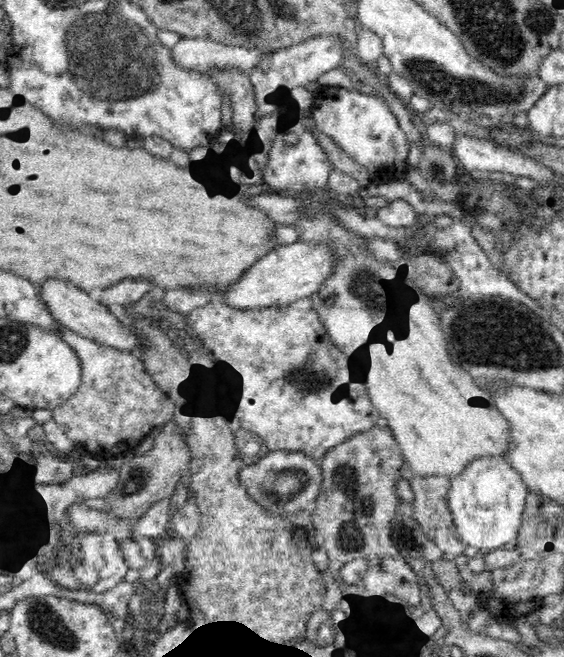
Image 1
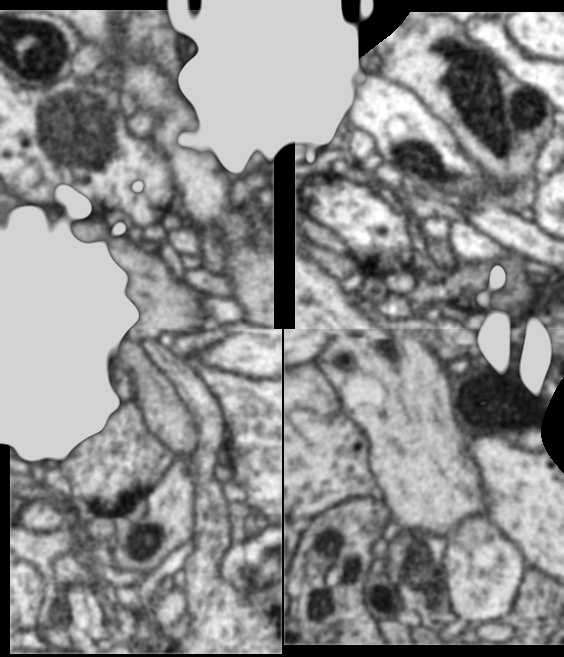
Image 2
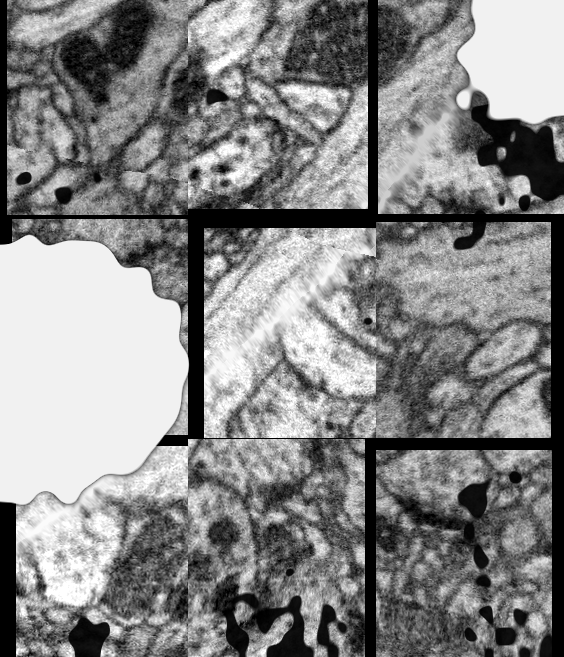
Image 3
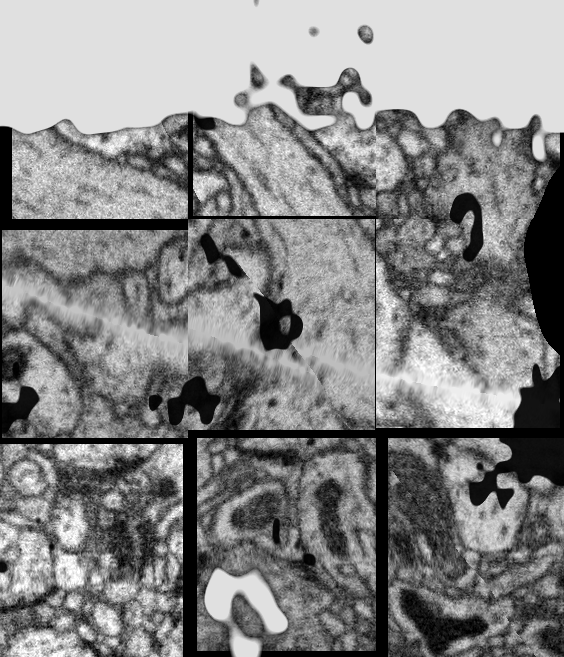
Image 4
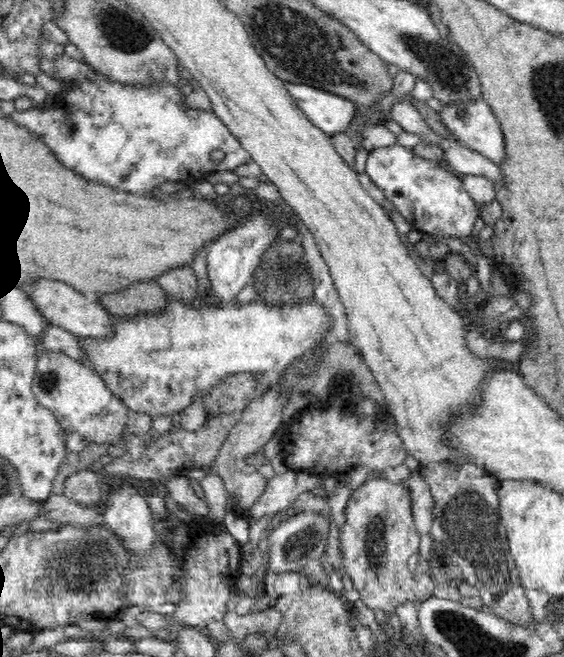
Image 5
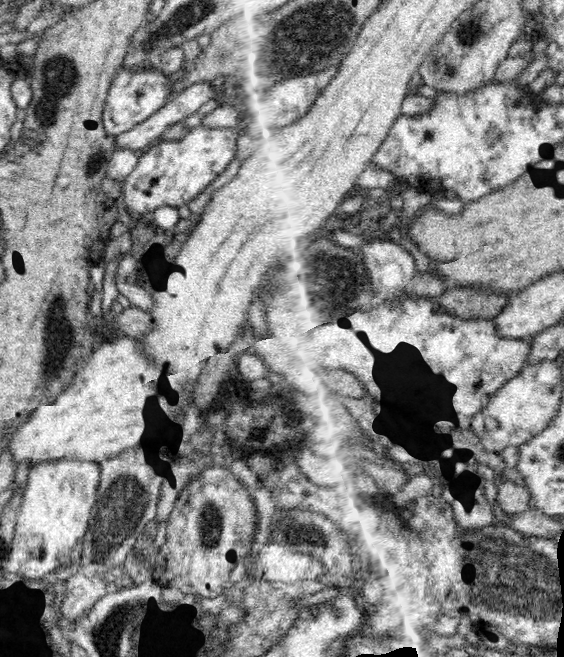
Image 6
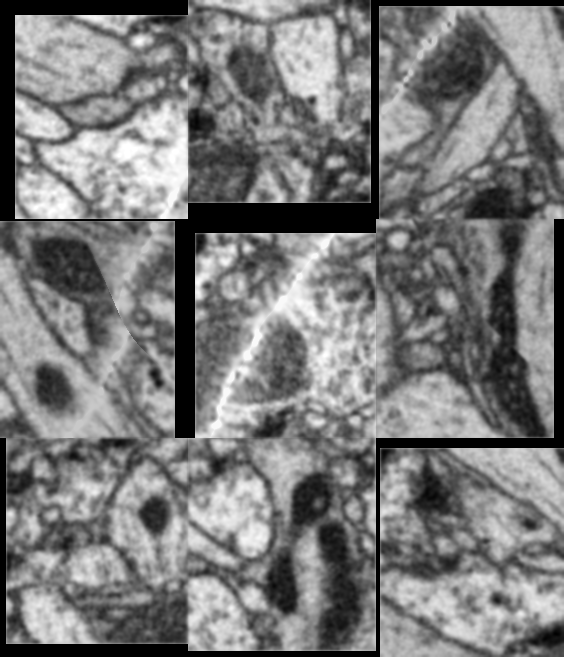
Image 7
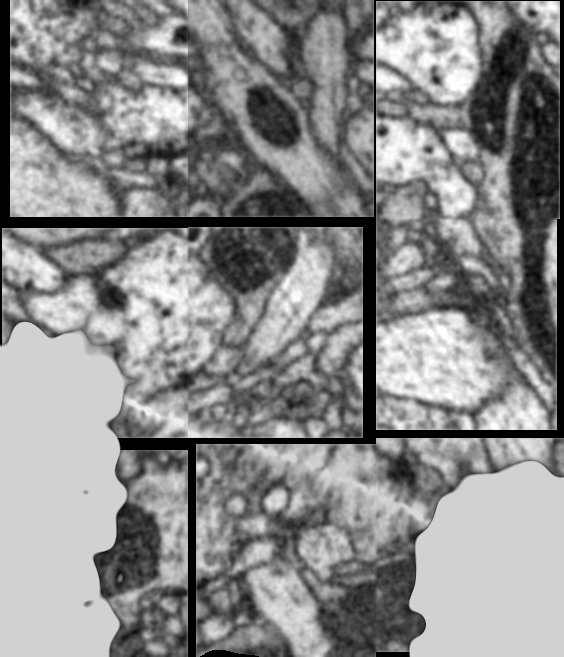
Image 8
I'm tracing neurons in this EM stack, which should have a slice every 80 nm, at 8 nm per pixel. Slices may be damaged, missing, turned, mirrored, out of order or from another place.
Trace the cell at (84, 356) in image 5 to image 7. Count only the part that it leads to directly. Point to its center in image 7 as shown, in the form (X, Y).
(23, 148)

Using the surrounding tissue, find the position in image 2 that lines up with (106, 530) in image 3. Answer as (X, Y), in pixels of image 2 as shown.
(460, 539)

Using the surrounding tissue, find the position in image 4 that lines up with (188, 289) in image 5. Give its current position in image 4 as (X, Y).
(139, 284)

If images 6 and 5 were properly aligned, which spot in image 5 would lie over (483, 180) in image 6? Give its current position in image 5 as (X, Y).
(123, 183)

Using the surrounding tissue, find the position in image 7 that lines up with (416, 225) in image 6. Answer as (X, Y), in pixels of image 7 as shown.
(183, 47)

